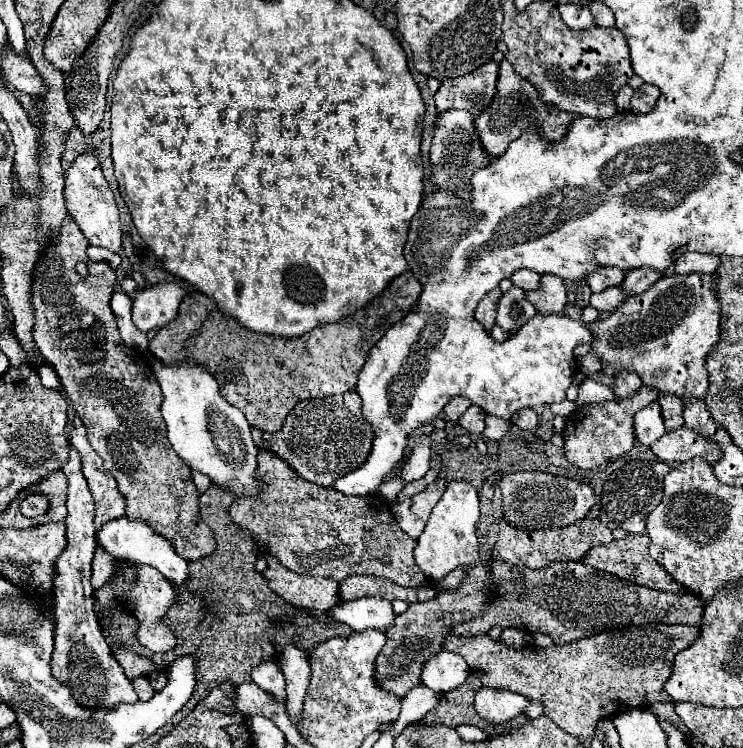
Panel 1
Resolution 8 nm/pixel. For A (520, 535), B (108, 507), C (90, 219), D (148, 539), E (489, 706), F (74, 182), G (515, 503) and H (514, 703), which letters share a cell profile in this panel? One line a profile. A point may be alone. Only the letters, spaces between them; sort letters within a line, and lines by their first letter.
A
B
C F
D
E H
G

